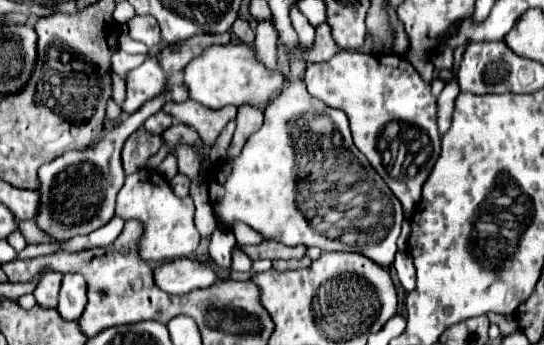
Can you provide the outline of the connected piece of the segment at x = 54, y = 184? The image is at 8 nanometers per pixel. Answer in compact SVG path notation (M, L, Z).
M169 89L143 103L135 113L123 117L121 123L115 125L93 147L87 147L83 151L69 151L39 167L39 207L35 223L45 235L55 241L67 241L75 235L89 235L109 223L109 219L115 215L115 197L125 181L125 173L121 167L121 147L127 137L145 123L147 117L163 109L163 105L167 103L167 93Z

